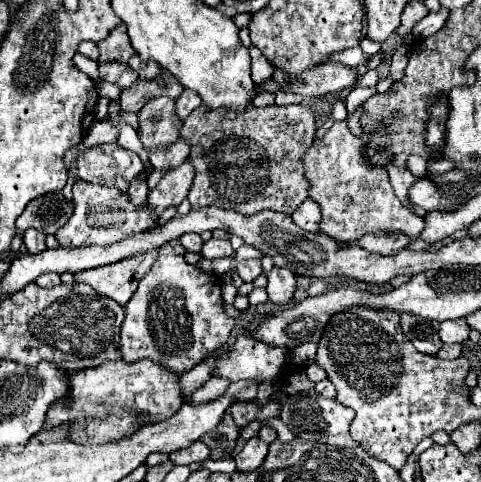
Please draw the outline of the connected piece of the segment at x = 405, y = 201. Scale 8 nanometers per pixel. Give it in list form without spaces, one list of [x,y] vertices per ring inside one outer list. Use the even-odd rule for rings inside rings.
[[[388,165],[386,171],[388,171],[388,175],[390,175],[390,183],[392,183],[394,191],[396,191],[396,197],[400,199],[400,203],[402,203],[404,207],[408,207],[408,209],[412,211],[412,201],[410,201],[410,197],[408,197],[408,191],[410,191],[410,187],[412,187],[420,177],[414,177],[408,169],[392,167],[392,165]]]

